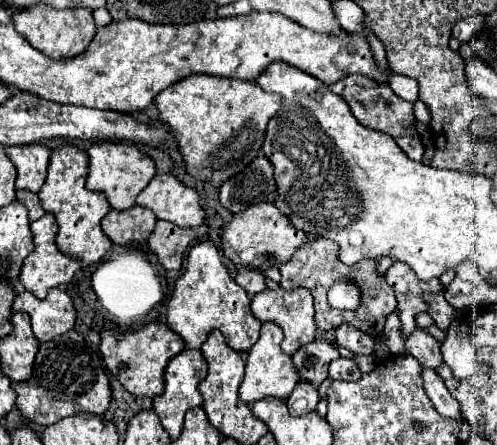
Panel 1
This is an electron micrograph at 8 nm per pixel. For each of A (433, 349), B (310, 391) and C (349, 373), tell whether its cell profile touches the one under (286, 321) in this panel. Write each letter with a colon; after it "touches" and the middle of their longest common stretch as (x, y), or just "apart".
A: apart
B: apart
C: apart

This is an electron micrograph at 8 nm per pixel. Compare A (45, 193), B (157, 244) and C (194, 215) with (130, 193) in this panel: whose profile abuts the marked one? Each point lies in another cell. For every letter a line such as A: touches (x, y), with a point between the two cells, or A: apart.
A: touches (86, 180)
B: apart
C: touches (144, 188)

